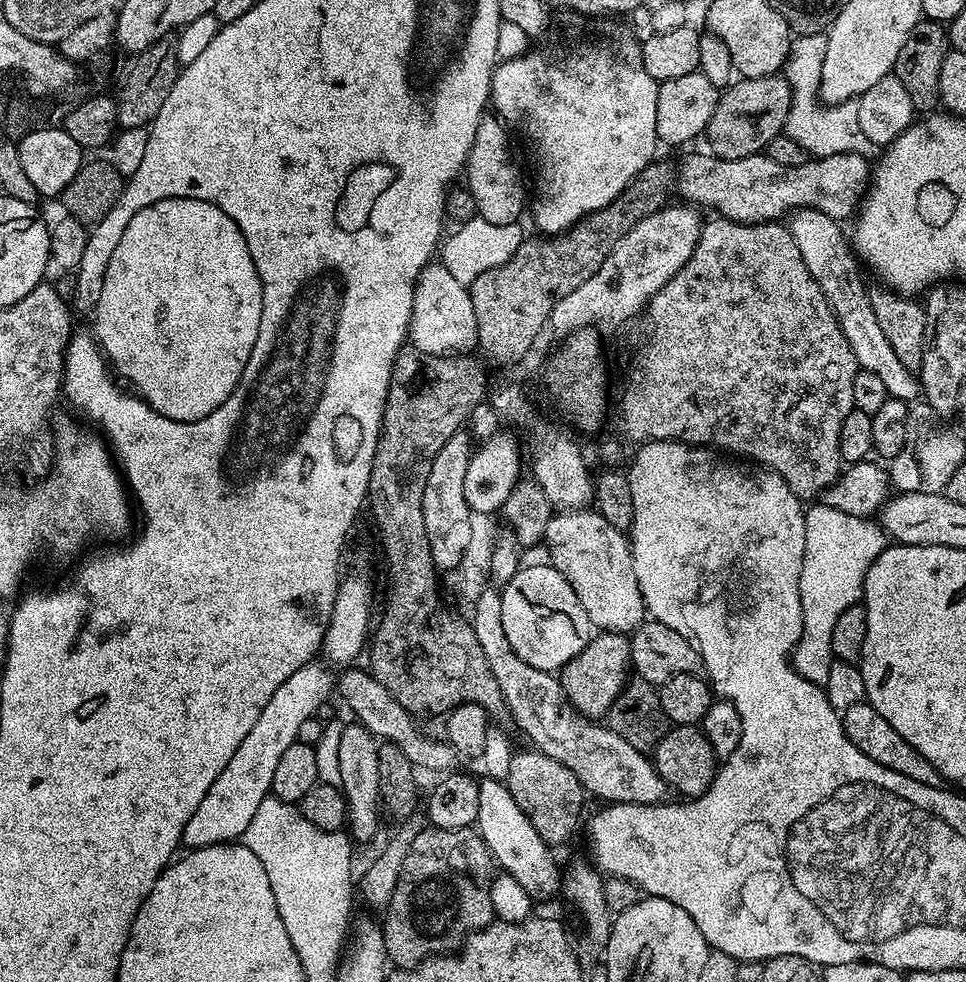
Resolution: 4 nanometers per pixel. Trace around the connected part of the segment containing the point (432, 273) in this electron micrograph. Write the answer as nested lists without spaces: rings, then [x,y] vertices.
[[[429,262],[416,280],[412,321],[408,323],[408,340],[411,347],[431,356],[468,354],[473,351],[472,347],[477,347],[472,293],[442,263]]]

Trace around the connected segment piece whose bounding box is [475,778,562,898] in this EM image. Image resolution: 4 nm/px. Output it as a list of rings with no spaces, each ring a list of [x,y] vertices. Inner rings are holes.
[[[480,780],[480,801],[478,802],[478,818],[475,827],[478,835],[484,840],[484,845],[491,852],[493,861],[500,864],[505,873],[508,873],[533,898],[552,896],[561,891],[562,872],[552,857],[553,849],[534,830],[530,818],[514,802],[514,794],[510,794],[507,783],[503,780]]]

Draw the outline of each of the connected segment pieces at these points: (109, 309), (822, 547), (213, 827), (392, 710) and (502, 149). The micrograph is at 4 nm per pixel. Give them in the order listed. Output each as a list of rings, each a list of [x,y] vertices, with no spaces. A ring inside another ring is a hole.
[[[162,198],[155,200],[150,206],[138,210],[134,218],[126,225],[122,239],[110,258],[110,266],[106,266],[106,274],[102,278],[102,290],[95,297],[96,300],[96,329],[94,335],[111,367],[117,373],[121,372],[138,389],[139,395],[148,401],[150,407],[158,414],[178,422],[194,422],[206,418],[238,386],[242,378],[242,370],[246,370],[246,362],[254,350],[254,342],[258,342],[258,326],[262,322],[262,282],[258,270],[254,266],[252,248],[246,246],[246,238],[242,230],[218,206],[198,198]]]
[[[821,502],[813,503],[804,514],[806,550],[800,575],[802,634],[790,653],[790,663],[810,682],[823,685],[834,661],[834,625],[842,610],[853,607],[863,597],[870,566],[889,547],[890,540],[875,519],[855,517]]]
[[[313,662],[302,665],[274,690],[274,694],[270,694],[270,702],[266,702],[262,714],[258,714],[258,722],[254,722],[250,734],[242,738],[242,746],[234,750],[234,758],[226,762],[226,770],[214,778],[214,786],[206,790],[206,798],[202,798],[198,810],[190,814],[190,822],[184,827],[182,844],[185,849],[227,844],[243,837],[246,826],[250,826],[250,818],[254,818],[258,806],[262,806],[271,793],[274,769],[283,752],[297,743],[302,722],[319,713],[331,692],[334,692],[334,676],[332,680],[331,674],[319,662]]]
[[[356,666],[345,671],[348,673],[341,680],[339,677],[338,680],[338,692],[344,695],[345,702],[360,715],[357,716],[359,723],[381,741],[397,744],[402,750],[402,754],[406,754],[406,758],[410,758],[410,762],[417,769],[425,768],[428,772],[440,772],[439,774],[451,773],[458,763],[456,751],[443,739],[431,740],[430,737],[423,736],[419,726],[412,721],[415,720],[413,713],[407,712],[402,706],[402,702],[394,699],[390,690],[386,690],[386,686],[382,686],[382,682],[373,678],[371,671],[361,668]]]
[[[485,118],[478,126],[478,134],[474,134],[474,142],[470,146],[468,163],[466,165],[467,191],[475,200],[477,215],[486,222],[499,225],[517,223],[526,210],[526,196],[520,185],[520,172],[512,161],[512,148],[508,145],[509,129],[499,119]]]

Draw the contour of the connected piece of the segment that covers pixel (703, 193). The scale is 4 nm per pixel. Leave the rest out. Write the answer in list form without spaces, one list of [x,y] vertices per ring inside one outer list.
[[[701,152],[686,157],[680,168],[678,164],[678,192],[689,205],[713,208],[723,219],[743,224],[776,222],[798,208],[822,210],[844,222],[859,209],[870,183],[869,157],[859,152],[808,158],[800,165],[783,165],[765,154],[720,160]]]

